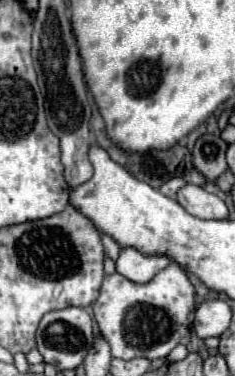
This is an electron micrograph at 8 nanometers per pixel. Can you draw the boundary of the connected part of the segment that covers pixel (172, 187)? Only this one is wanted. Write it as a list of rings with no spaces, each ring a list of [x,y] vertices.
[[[173,177],[173,179],[169,179],[167,183],[161,185],[161,193],[163,193],[163,195],[169,195],[169,197],[173,199],[183,185],[185,185],[185,181],[183,181],[181,177]]]

